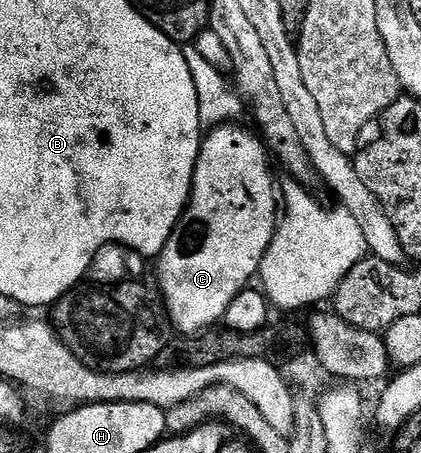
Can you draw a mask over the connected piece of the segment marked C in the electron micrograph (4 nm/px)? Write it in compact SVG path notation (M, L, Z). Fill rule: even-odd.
M240 123L219 125L201 140L192 180L192 196L188 198L188 205L158 258L158 288L164 298L164 307L168 310L168 319L177 334L203 333L223 322L226 307L230 307L234 295L249 288L259 274L262 259L276 233L278 181L276 185L272 178L274 161L267 144L251 128L243 129L242 126Z

